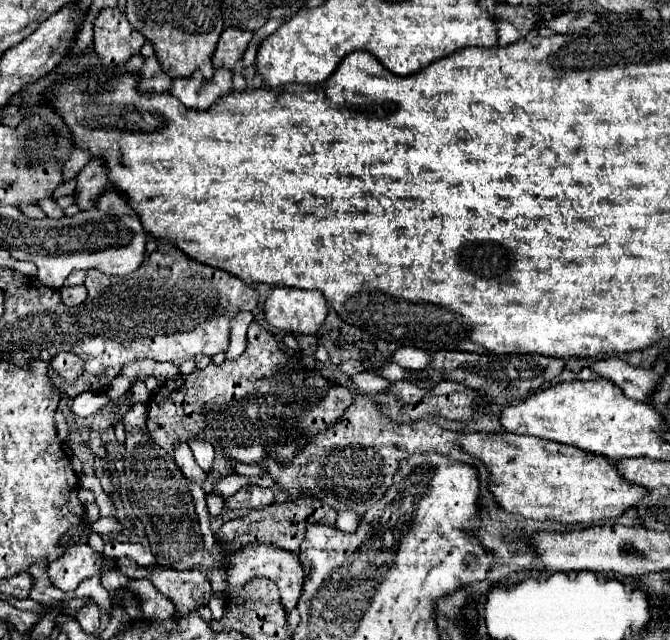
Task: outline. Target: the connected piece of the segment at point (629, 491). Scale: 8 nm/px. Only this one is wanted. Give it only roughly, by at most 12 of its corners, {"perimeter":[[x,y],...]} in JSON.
{"perimeter":[[510,432],[462,434],[506,512],[560,524],[648,494],[610,458]]}

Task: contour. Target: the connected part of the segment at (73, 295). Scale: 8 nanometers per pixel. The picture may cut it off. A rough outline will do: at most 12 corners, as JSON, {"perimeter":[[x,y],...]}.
{"perimeter":[[84,286],[60,288],[66,306],[78,306],[86,298]]}

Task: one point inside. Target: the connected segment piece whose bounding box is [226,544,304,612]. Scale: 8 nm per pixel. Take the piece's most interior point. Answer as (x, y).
(282, 567)

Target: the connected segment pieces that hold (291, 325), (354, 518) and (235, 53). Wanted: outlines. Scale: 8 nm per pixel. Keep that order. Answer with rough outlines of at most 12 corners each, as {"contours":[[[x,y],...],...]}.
{"contours":[[[274,286],[266,322],[314,334],[328,314],[320,290]],[[352,510],[338,514],[336,526],[344,532],[356,530],[358,514]],[[226,28],[212,54],[214,68],[234,68],[252,32]]]}

